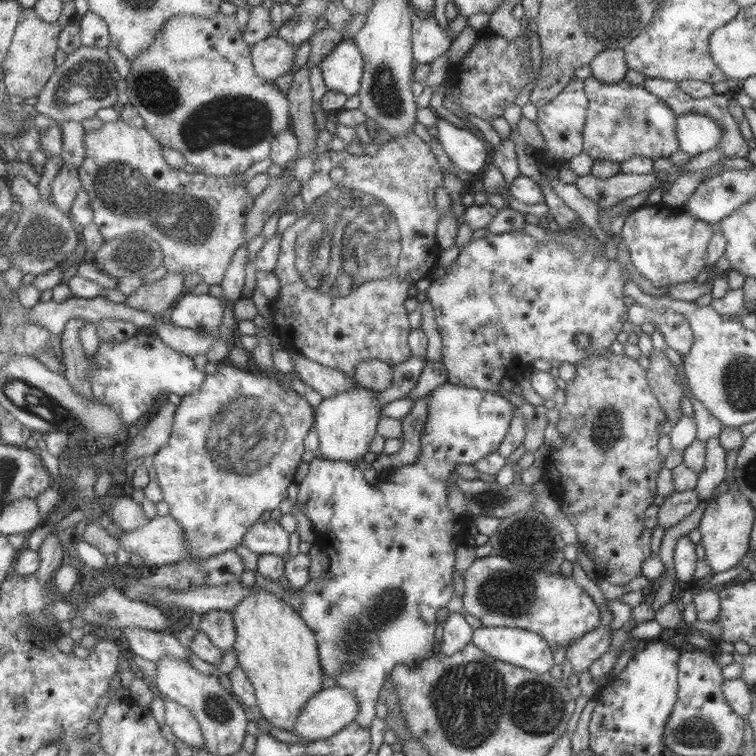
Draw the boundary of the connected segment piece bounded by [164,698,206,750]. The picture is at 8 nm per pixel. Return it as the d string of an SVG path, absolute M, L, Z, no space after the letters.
M170 698L165 701L166 724L184 744L193 750L206 745L205 734L193 711Z

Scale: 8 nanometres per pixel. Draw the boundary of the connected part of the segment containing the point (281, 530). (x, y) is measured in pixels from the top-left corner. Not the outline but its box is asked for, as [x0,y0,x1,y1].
[243,516,291,556]

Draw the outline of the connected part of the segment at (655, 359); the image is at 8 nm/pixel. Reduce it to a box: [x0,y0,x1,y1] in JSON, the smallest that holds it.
[645,348,684,424]

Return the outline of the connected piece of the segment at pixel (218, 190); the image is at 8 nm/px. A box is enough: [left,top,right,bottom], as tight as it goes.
[80,117,257,286]

